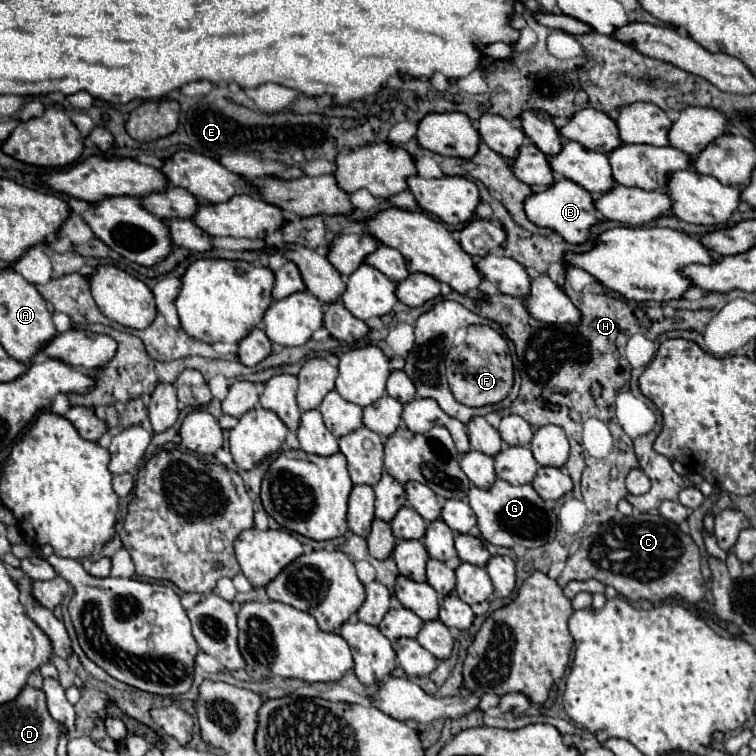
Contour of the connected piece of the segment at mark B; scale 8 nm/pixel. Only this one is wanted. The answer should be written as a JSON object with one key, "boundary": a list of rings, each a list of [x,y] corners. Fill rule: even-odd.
{"boundary":[[[560,178],[552,186],[542,192],[534,192],[524,200],[524,212],[530,222],[540,228],[550,228],[552,232],[560,234],[570,244],[582,244],[588,238],[588,228],[598,222],[598,214],[594,208],[592,196],[572,180]]]}

